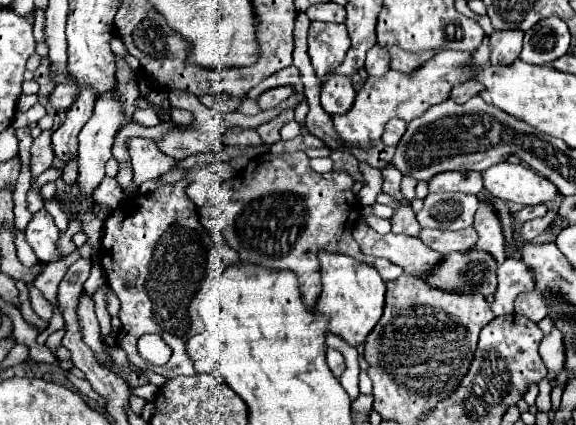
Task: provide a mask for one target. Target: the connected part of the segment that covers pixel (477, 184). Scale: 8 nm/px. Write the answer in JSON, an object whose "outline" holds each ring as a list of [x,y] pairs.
{"outline":[[[445,171],[429,181],[429,193],[461,191],[479,195],[483,191],[483,177],[477,171]]]}

